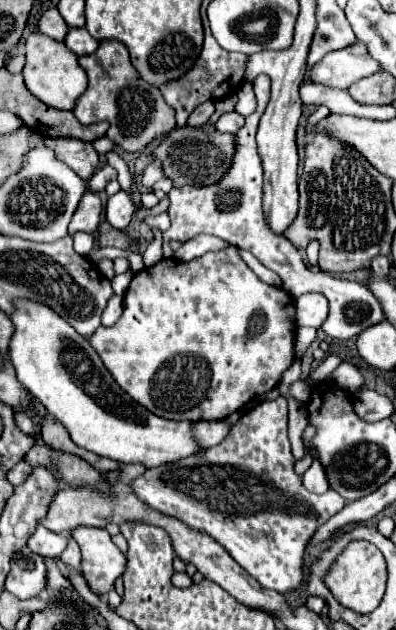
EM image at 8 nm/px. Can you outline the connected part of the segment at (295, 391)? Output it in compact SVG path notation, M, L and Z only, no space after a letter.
M296 380L294 384L290 384L288 394L290 394L294 400L306 404L306 400L310 398L310 386L308 386L304 380Z

